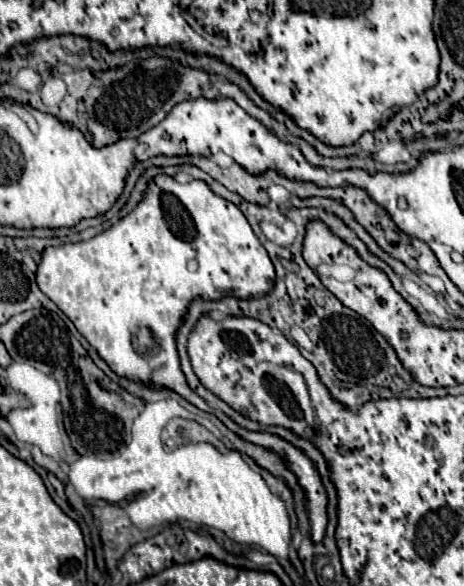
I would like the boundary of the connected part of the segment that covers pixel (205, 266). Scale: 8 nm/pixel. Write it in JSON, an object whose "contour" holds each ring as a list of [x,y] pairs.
{"contour":[[[157,174],[149,180],[145,198],[105,232],[91,240],[45,248],[35,276],[39,290],[59,306],[119,376],[167,386],[197,408],[219,416],[241,438],[279,452],[307,492],[311,538],[313,542],[323,540],[329,520],[327,492],[311,458],[281,436],[245,430],[221,410],[209,408],[199,394],[191,392],[175,350],[177,326],[195,296],[251,298],[267,294],[275,284],[275,268],[267,250],[235,204],[217,196],[203,180],[181,184],[173,176]]]}

